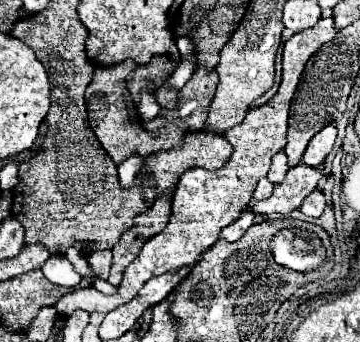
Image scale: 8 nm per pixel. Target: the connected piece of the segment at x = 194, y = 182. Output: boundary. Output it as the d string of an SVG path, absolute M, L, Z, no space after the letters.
M327 16L327 18L321 18L315 26L293 34L285 42L283 80L281 80L277 94L267 104L263 104L259 110L251 110L249 116L245 116L245 120L241 124L237 124L235 128L225 132L225 138L233 144L233 154L231 154L227 166L217 172L210 172L203 168L185 170L175 186L175 192L173 192L171 220L167 222L163 232L151 236L143 244L137 258L125 268L123 280L121 280L117 292L111 296L103 296L93 286L73 290L73 292L65 294L55 304L59 314L69 316L75 310L107 314L109 310L133 300L133 296L141 290L141 286L147 280L151 280L153 276L161 276L165 272L179 272L183 266L195 266L195 262L201 258L201 254L205 254L205 250L209 250L209 246L213 246L219 240L219 232L241 216L241 212L247 208L247 204L253 196L257 180L267 176L273 154L277 154L279 150L285 148L289 104L291 104L291 98L297 90L301 72L303 72L307 60L315 54L315 50L319 50L325 42L333 40L335 34L337 34L337 28L333 22L333 16Z

